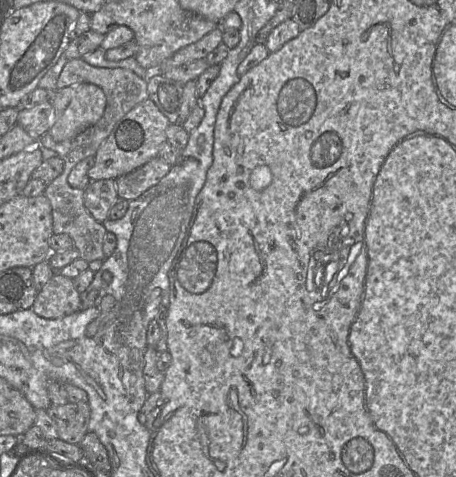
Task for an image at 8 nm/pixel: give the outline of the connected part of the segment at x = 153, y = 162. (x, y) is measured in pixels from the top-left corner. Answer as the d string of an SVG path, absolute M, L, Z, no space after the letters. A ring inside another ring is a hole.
M155 157L136 170L115 179L118 197L128 201L137 199L156 185L170 168L171 166L163 159Z

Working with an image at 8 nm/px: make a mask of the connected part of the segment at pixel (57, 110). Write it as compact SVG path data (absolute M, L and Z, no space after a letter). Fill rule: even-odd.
M79 83L50 92L53 117L48 133L56 142L70 140L103 116L106 96L92 83Z

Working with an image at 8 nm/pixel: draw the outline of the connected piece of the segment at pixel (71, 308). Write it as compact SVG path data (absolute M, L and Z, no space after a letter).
M55 272L38 292L32 310L46 319L62 318L78 310L81 293L74 286L73 279Z

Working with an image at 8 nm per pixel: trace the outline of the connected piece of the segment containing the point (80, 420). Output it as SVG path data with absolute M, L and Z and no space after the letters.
M68 402L65 405L52 405L46 410L55 422L58 439L78 445L88 432L90 408L88 402Z

